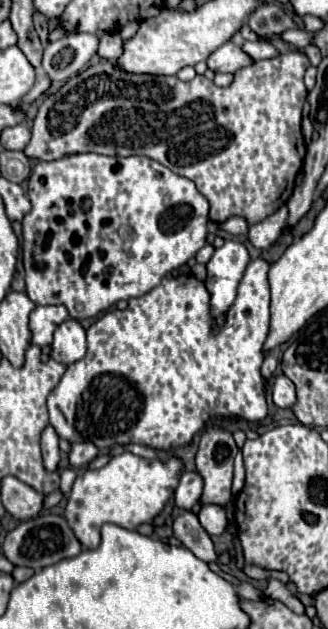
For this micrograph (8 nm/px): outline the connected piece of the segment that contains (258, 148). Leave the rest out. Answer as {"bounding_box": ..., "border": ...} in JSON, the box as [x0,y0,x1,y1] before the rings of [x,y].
{"bounding_box":[25,52,309,226],"border":[[[283,52],[273,60],[257,60],[253,66],[235,72],[235,80],[231,86],[227,88],[219,88],[215,86],[211,80],[207,80],[205,76],[195,76],[189,82],[179,80],[177,76],[149,76],[149,74],[127,74],[121,72],[113,66],[113,60],[99,60],[97,64],[89,66],[85,72],[73,76],[71,80],[67,80],[55,94],[47,96],[45,102],[41,104],[35,120],[33,120],[33,130],[31,130],[31,142],[25,148],[25,154],[29,158],[35,160],[57,160],[63,158],[65,154],[83,154],[83,152],[95,152],[95,154],[103,154],[103,156],[147,156],[155,162],[161,162],[163,166],[167,166],[169,170],[173,170],[179,176],[185,176],[189,180],[195,182],[197,190],[207,198],[209,202],[209,218],[213,222],[223,222],[231,216],[241,216],[247,220],[249,226],[263,222],[265,218],[269,218],[271,214],[275,214],[291,196],[293,188],[295,188],[295,178],[299,174],[299,170],[303,168],[303,158],[305,158],[305,142],[303,142],[303,134],[301,134],[301,108],[305,104],[307,98],[307,88],[303,84],[303,72],[309,66],[309,58],[301,52]]]}

